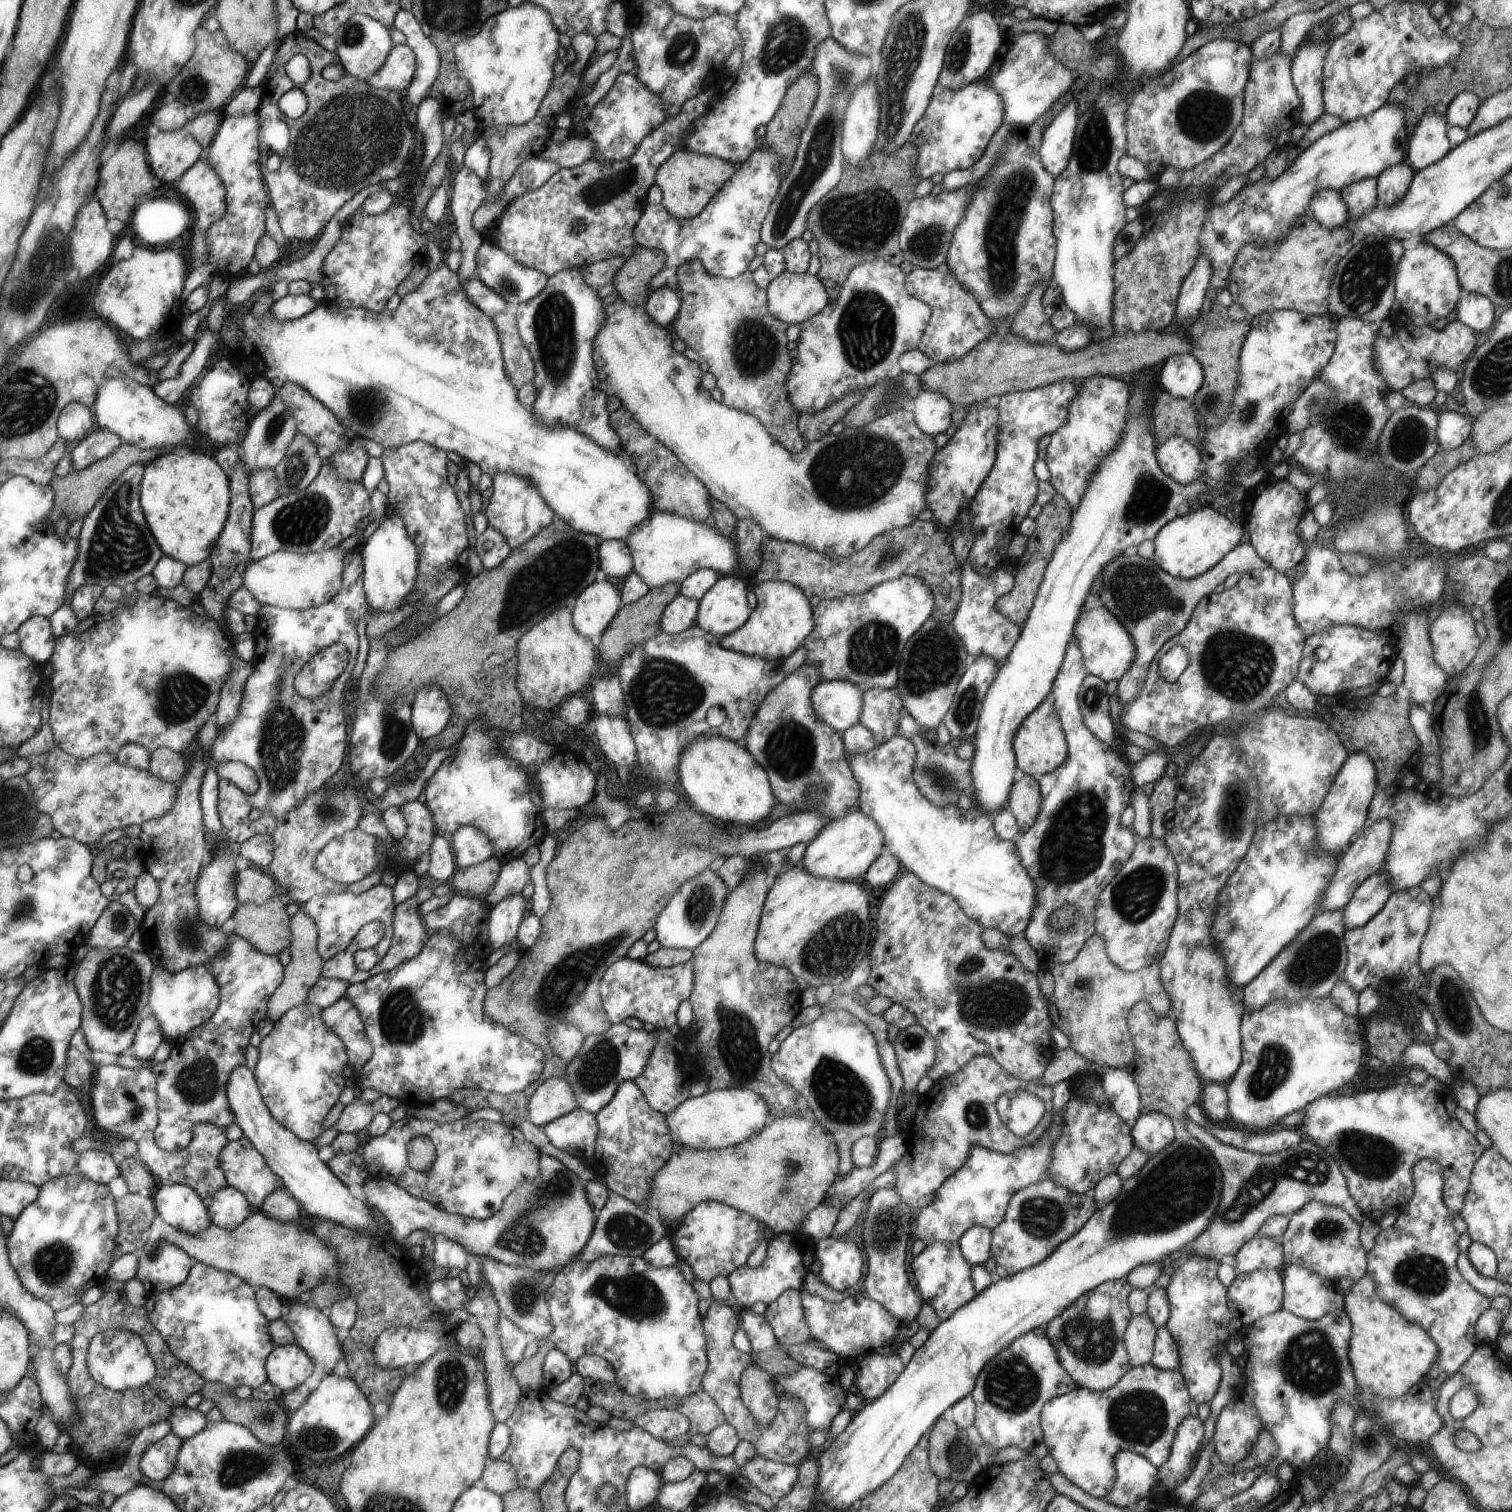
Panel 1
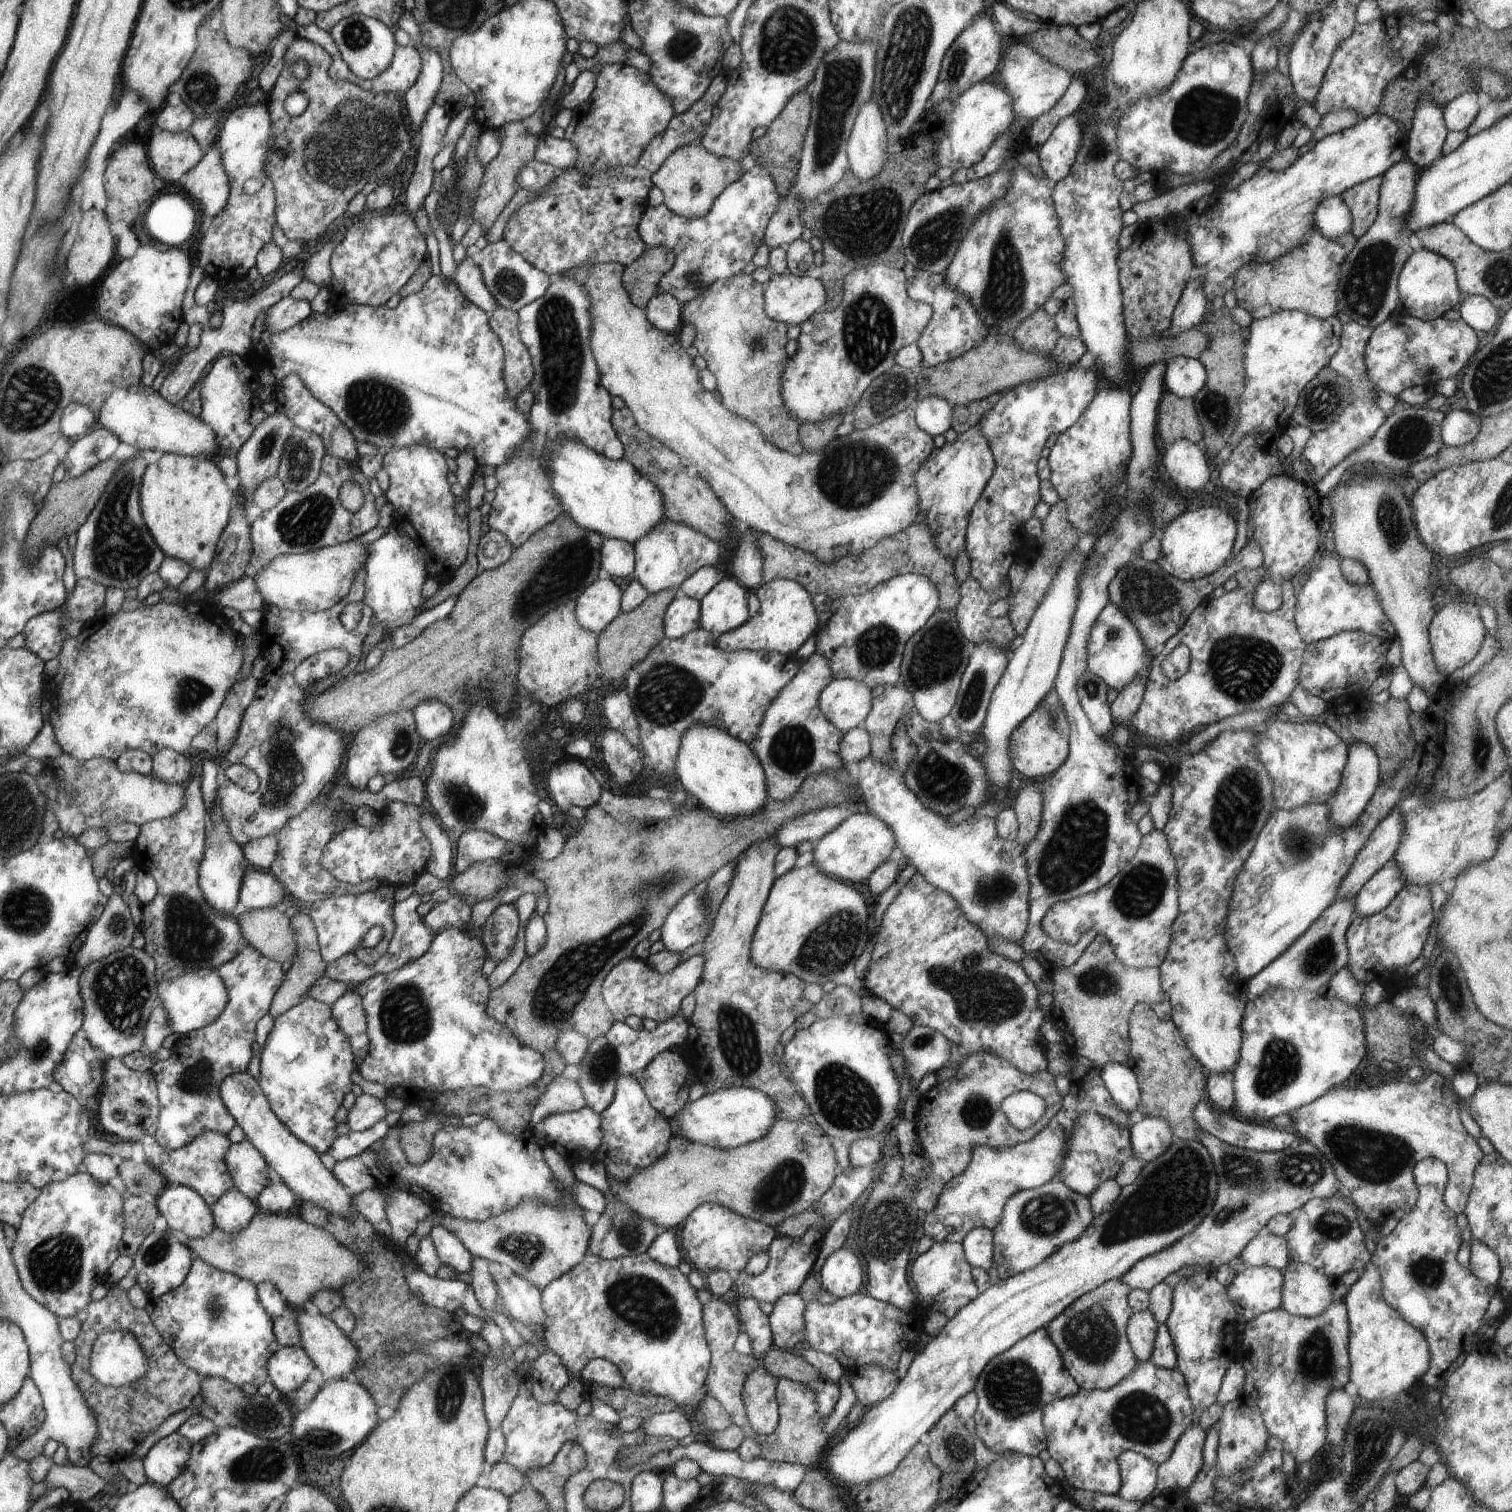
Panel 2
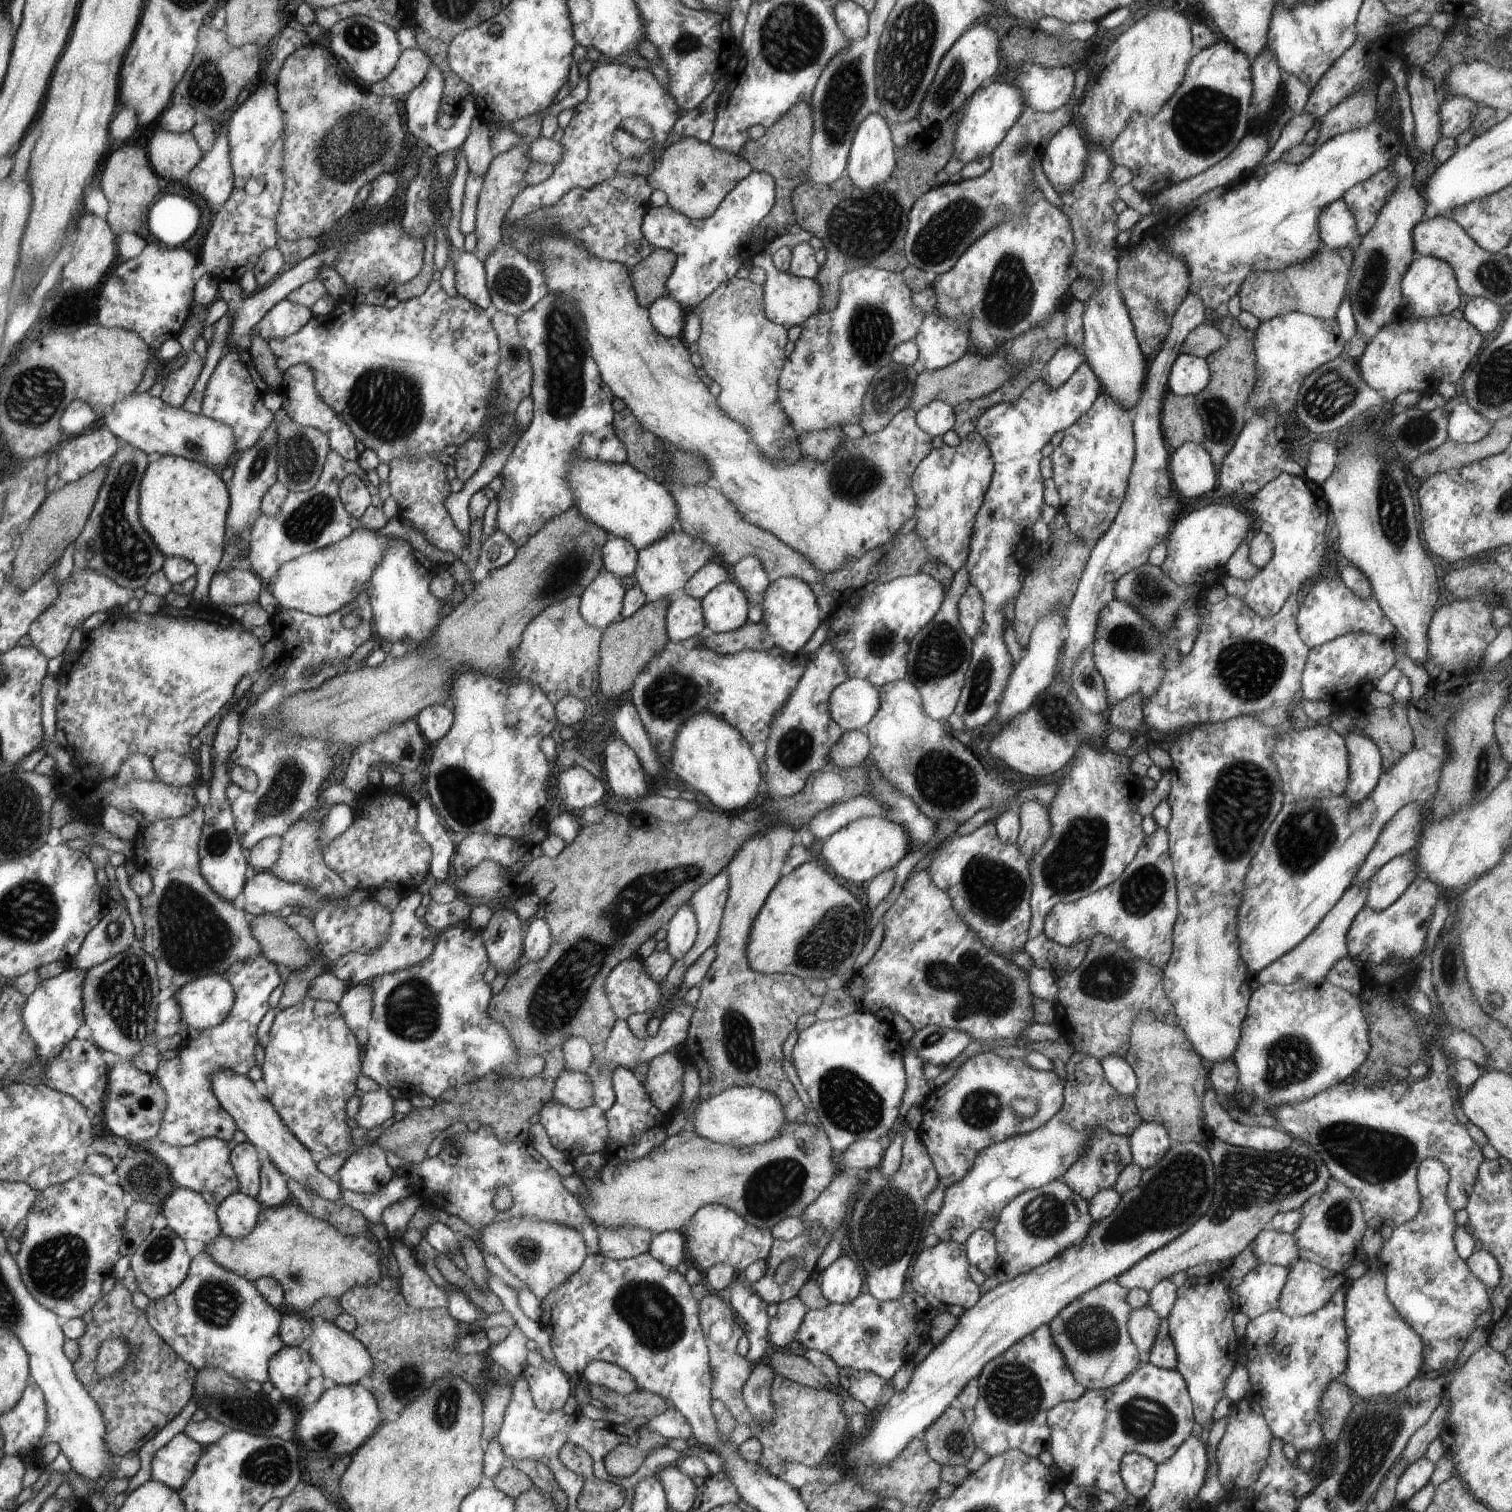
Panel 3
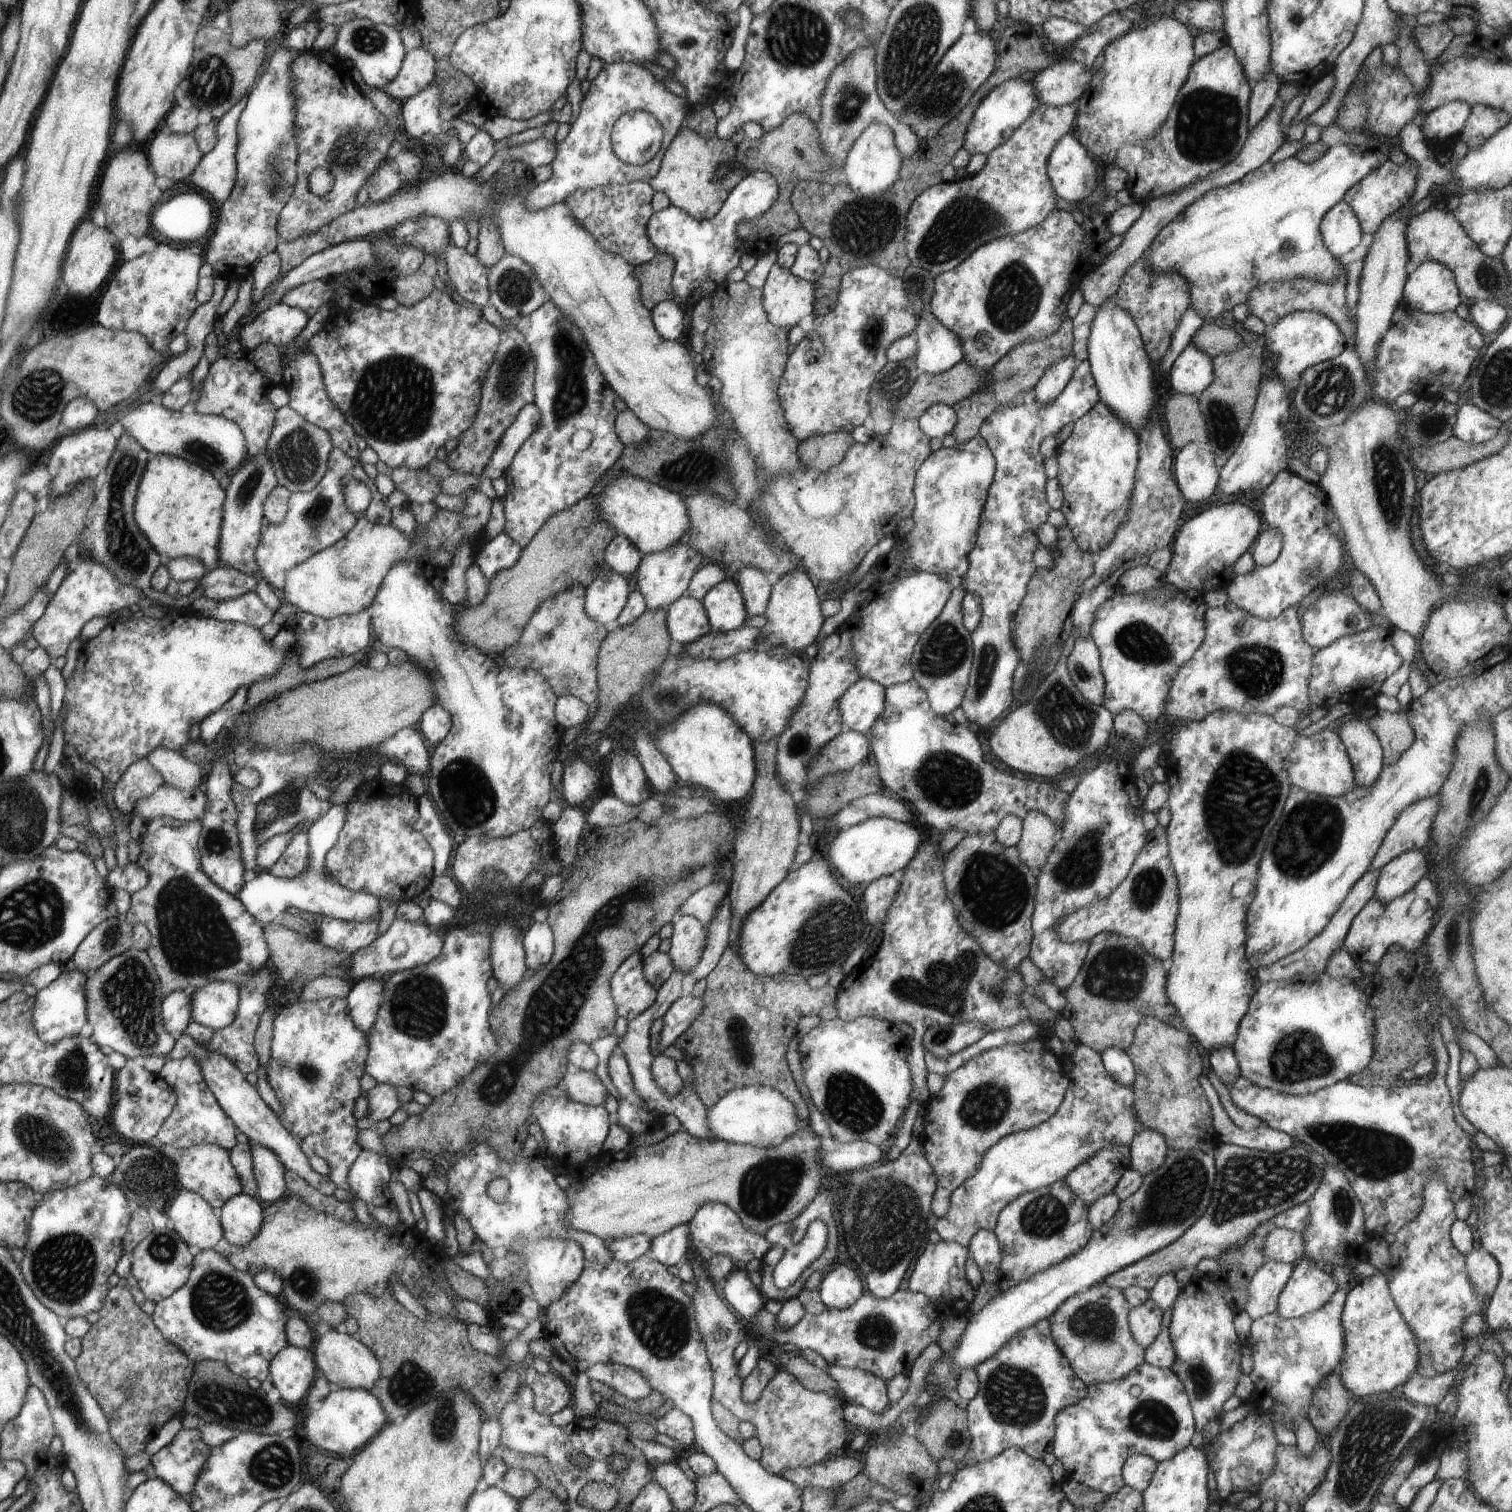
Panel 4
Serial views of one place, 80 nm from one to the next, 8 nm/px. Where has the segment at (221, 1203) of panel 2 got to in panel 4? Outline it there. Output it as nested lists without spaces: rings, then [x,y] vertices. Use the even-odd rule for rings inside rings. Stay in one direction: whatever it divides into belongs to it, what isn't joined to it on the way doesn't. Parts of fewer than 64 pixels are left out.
[[[242,1192],[233,1196],[221,1208],[225,1242],[237,1247],[246,1246],[260,1232],[263,1207],[255,1196]]]

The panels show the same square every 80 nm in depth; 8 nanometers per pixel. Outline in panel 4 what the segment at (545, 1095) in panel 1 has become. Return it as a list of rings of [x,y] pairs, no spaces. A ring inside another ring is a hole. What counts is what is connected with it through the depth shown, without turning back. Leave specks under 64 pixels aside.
[[[570,1062],[558,1086],[562,1087],[573,1101],[595,1107],[603,1106],[609,1095],[595,1071],[580,1070]]]

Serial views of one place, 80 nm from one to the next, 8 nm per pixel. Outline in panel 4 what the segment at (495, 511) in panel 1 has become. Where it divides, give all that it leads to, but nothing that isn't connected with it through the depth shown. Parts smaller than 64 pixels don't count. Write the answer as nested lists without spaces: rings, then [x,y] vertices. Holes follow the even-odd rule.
[[[549,300],[538,310],[516,321],[515,326],[524,335],[534,356],[536,372],[533,402],[541,414],[539,425],[518,449],[504,474],[508,490],[503,497],[507,520],[503,531],[524,548],[552,515],[590,495],[591,490],[596,488],[596,482],[618,462],[626,446],[615,428],[619,414],[614,407],[616,393],[608,386],[578,324]]]

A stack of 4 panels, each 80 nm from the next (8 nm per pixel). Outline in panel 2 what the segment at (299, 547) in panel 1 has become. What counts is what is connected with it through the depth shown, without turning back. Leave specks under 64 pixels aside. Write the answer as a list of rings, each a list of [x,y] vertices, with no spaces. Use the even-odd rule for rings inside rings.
[[[324,455],[320,476],[303,491],[287,491],[282,500],[269,511],[262,511],[250,525],[252,545],[250,571],[258,572],[278,555],[297,555],[308,551],[331,547],[352,539],[378,525],[380,513],[375,496],[371,493],[367,476],[343,458]],[[347,480],[356,481],[364,489],[366,502],[356,513],[350,512],[340,502],[340,487]]]

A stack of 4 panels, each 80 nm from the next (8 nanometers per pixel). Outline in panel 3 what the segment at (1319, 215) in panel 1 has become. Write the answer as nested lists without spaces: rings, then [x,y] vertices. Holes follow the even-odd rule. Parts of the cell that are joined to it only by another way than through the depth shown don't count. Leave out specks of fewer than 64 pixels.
[[[1343,199],[1328,204],[1319,216],[1319,237],[1324,246],[1339,251],[1362,238],[1352,212]]]

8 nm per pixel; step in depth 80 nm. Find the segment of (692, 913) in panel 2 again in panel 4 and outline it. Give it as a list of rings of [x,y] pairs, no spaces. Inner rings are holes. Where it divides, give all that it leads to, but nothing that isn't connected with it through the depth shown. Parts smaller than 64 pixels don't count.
[[[679,915],[673,925],[668,955],[677,971],[690,974],[706,950],[707,930],[697,918],[690,915]]]

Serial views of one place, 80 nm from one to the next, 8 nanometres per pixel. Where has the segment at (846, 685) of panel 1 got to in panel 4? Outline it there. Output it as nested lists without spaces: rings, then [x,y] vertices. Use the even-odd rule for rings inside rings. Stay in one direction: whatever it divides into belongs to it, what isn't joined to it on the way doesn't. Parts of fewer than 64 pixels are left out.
[[[860,677],[839,700],[843,732],[858,731],[868,735],[885,707],[885,686]]]

